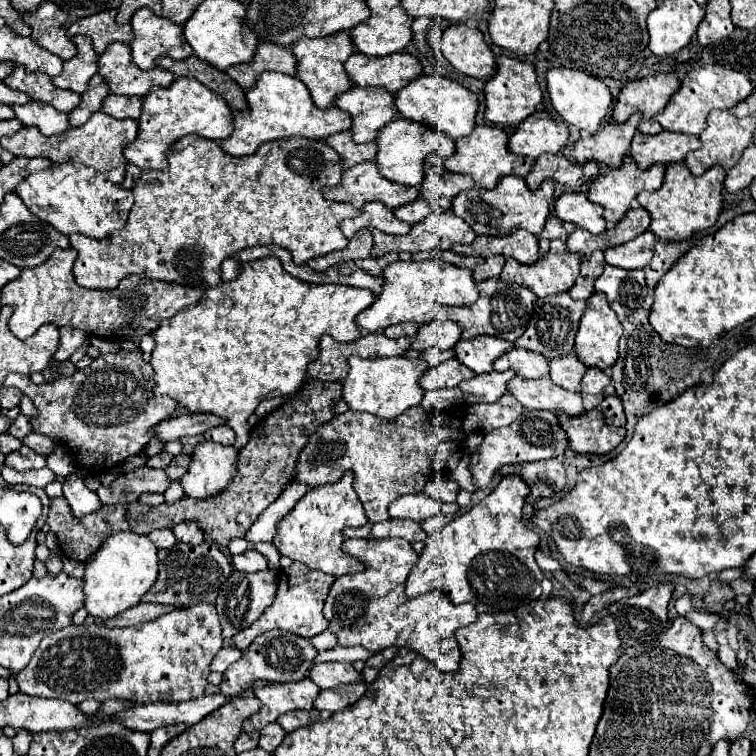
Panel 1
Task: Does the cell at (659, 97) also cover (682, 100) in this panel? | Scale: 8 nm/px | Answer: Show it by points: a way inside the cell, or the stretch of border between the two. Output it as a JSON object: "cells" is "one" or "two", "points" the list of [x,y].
{"cells":"two","points":[[664,130],[663,126],[657,121],[656,116],[665,109],[671,97],[679,91],[682,80]]}

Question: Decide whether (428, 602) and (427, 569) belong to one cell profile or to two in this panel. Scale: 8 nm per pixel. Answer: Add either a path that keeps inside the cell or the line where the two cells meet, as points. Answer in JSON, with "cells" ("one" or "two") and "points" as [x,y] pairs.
{"cells":"two","points":[[418,555],[417,564],[411,569],[406,582],[405,595],[413,598],[429,591],[439,590],[448,595],[453,603],[468,602]]}

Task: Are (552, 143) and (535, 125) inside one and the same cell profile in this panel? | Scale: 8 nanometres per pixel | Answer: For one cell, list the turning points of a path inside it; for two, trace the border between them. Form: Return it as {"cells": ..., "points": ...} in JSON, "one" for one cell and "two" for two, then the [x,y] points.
{"cells":"one","points":[[545,136]]}

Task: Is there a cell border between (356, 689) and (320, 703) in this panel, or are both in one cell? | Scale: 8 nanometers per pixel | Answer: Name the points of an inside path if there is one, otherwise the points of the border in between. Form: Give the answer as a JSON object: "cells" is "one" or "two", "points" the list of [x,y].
{"cells":"one","points":[[341,703]]}

